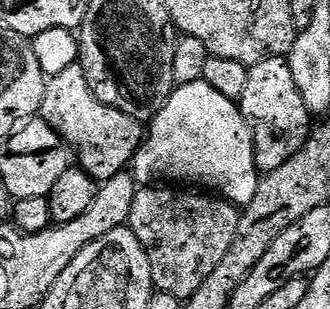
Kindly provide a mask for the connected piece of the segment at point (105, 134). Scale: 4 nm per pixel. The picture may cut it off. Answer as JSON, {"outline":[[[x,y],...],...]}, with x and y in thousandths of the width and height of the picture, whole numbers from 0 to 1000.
{"outline":[[[245,207],[194,220],[194,233],[142,262],[121,382],[212,476],[230,502],[233,534],[264,550],[303,595],[373,560],[403,528],[406,495],[436,456],[433,398],[400,375],[376,375],[364,350],[339,350],[297,320],[279,285],[267,285]]]}

